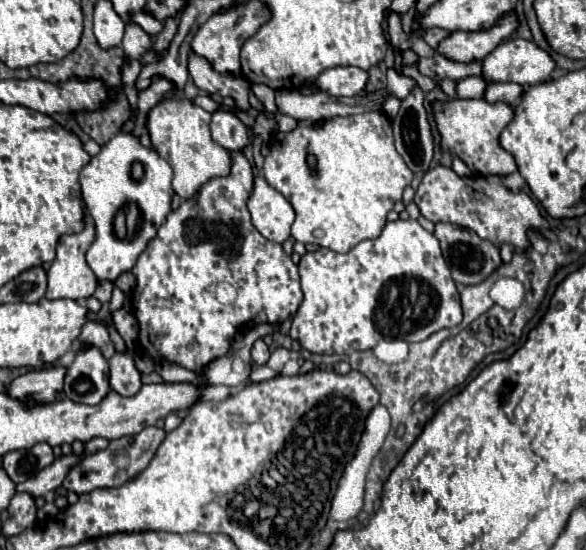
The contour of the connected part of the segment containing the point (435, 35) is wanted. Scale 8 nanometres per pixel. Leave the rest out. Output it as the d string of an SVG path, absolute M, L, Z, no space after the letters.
M432 28L432 30L428 30L428 32L424 34L424 40L426 40L432 48L436 48L436 46L438 46L438 42L440 42L442 38L446 38L446 36L450 36L450 32L440 30L440 28Z

